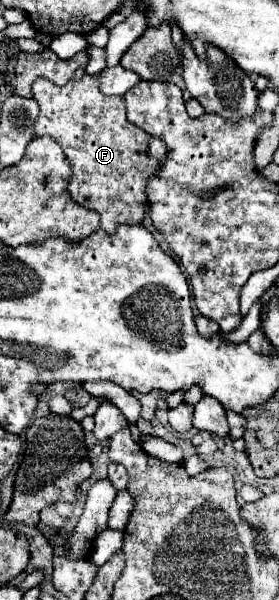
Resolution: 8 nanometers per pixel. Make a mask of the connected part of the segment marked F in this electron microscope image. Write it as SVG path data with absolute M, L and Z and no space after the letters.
M84 75L80 81L70 81L64 87L58 87L46 79L40 79L40 81L34 81L32 93L40 105L36 135L54 137L54 141L62 147L64 155L72 163L74 175L68 185L70 197L78 205L86 209L94 209L100 215L100 227L106 233L114 233L116 227L122 223L142 223L148 209L146 185L150 181L150 175L156 175L160 171L160 165L166 159L166 145L162 145L162 141L156 139L154 135L146 135L142 129L132 125L126 119L124 99L102 95L98 91L94 75Z

